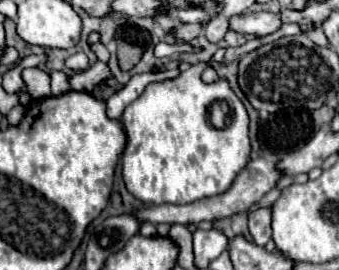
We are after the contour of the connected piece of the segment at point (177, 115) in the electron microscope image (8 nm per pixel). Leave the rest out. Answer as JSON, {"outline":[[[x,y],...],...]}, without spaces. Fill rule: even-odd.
{"outline":[[[199,63],[191,66],[191,68],[187,68],[187,70],[183,70],[183,72],[179,72],[177,78],[169,78],[169,80],[163,80],[163,82],[151,82],[151,84],[145,88],[145,92],[143,92],[135,102],[131,102],[131,104],[127,106],[127,110],[123,112],[123,118],[121,118],[121,120],[123,120],[125,132],[127,132],[127,146],[125,146],[125,152],[123,152],[123,158],[121,158],[121,160],[123,160],[123,180],[125,180],[127,190],[129,190],[135,198],[139,198],[141,202],[147,202],[147,204],[191,204],[191,202],[197,202],[197,200],[201,200],[201,198],[219,196],[219,194],[223,194],[223,192],[227,192],[227,190],[231,188],[235,176],[245,168],[245,164],[247,164],[247,160],[249,160],[251,142],[249,142],[249,116],[247,116],[247,110],[245,110],[243,102],[237,98],[237,94],[231,90],[231,86],[229,86],[227,80],[219,78],[219,80],[213,82],[213,84],[205,84],[205,82],[201,80],[201,72],[203,72],[207,66],[211,66],[211,64]],[[215,102],[225,106],[225,110],[223,110],[223,112],[225,112],[223,128],[215,128],[215,126],[211,124],[211,106],[213,106]]]}

